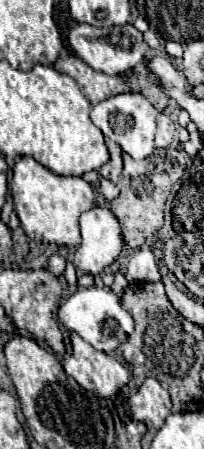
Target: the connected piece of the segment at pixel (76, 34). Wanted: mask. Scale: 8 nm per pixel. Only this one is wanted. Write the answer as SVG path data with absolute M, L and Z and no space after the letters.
M77 24L69 32L69 44L85 64L105 74L127 74L149 56L149 44L133 24L123 24L115 28L95 28L89 24Z

